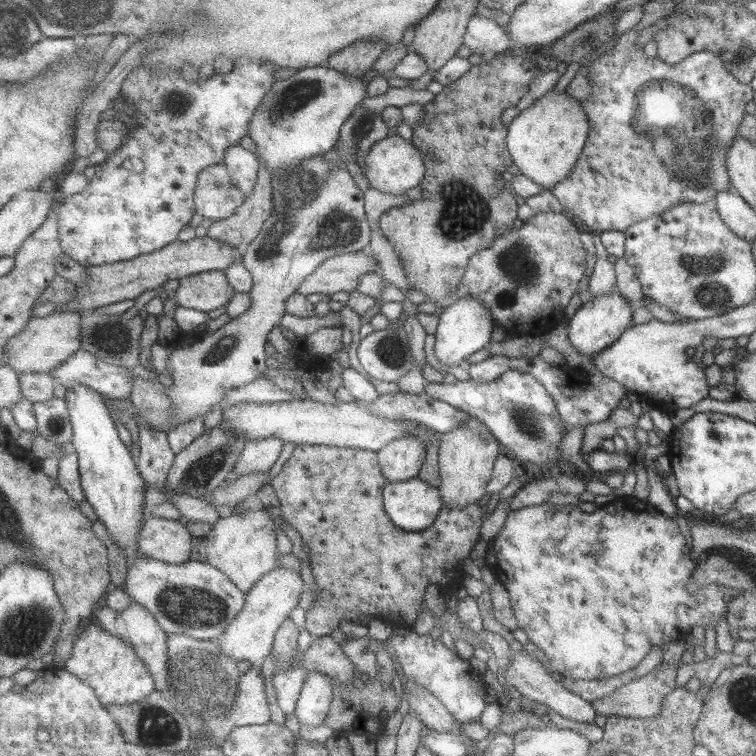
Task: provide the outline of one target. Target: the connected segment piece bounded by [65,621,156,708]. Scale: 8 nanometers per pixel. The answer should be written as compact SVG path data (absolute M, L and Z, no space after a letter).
M92 621L73 644L65 669L83 682L88 682L96 690L105 708L108 704L139 702L156 690L156 678L151 674L149 666L128 642L109 634L101 624Z

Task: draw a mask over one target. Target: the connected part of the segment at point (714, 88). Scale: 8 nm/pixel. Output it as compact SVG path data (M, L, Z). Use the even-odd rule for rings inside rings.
M634 28L624 32L614 48L588 64L585 77L591 94L579 102L588 124L585 146L569 176L548 190L559 201L563 213L579 218L592 234L623 232L635 222L657 216L684 202L712 204L717 193L731 188L725 170L725 155L738 136L737 128L746 114L745 105L752 101L751 87L739 82L718 56L703 50L670 65L656 56L647 57L642 49L637 49L634 42L638 34ZM669 146L671 172L665 166L669 160Z

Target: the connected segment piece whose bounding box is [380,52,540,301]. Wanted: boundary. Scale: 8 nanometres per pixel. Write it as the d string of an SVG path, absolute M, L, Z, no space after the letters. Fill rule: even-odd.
M518 52L513 54L503 54L492 59L490 61L481 61L476 65L471 65L469 69L462 74L457 80L453 81L449 85L445 85L442 91L435 96L435 101L432 103L427 102L423 105L423 120L421 120L421 126L414 129L414 135L412 142L415 144L417 150L421 152L421 158L424 161L424 178L421 180L421 198L420 200L413 201L409 204L400 206L394 206L390 208L383 216L380 222L381 230L385 233L386 238L391 242L391 246L395 248L397 256L401 258L401 262L406 268L406 273L412 286L412 290L417 289L421 291L424 299L436 301L451 295L455 292L457 286L461 286L461 277L464 276L464 270L468 266L468 262L472 259L473 254L484 250L489 247L495 238L503 236L505 233L513 230L513 220L517 218L517 203L515 203L515 197L508 188L508 185L502 180L501 174L508 172L509 166L512 161L505 146L505 138L507 133L507 126L503 125L500 121L501 114L506 108L513 108L518 106L521 96L525 96L529 92L529 83L533 78L540 74L539 69L533 64L533 62L527 62L525 58L522 58Z

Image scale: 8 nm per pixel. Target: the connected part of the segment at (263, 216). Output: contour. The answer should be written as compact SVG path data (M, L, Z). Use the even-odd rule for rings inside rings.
M261 163L255 190L248 194L244 205L233 216L214 221L208 228L207 236L235 247L253 243L262 231L264 222L275 213L273 180L272 170Z

